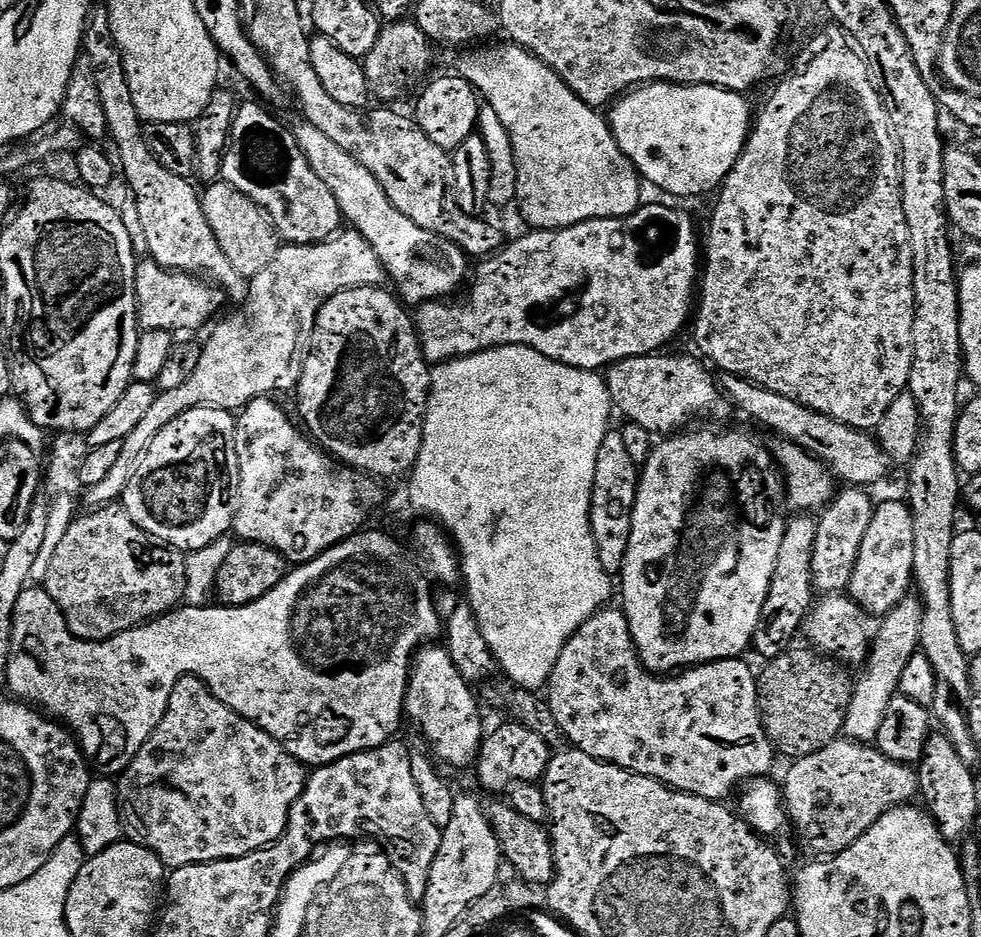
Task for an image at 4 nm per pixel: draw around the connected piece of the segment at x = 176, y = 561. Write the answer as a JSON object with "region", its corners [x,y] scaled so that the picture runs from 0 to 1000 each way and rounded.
{"region":[[[102,540],[90,544],[87,551],[78,550],[64,571],[51,604],[47,626],[65,652],[73,676],[85,683],[109,683],[112,679],[119,679],[122,674],[140,670],[168,653],[176,652],[189,639],[192,631],[192,593],[185,586],[145,566],[129,541]]]}

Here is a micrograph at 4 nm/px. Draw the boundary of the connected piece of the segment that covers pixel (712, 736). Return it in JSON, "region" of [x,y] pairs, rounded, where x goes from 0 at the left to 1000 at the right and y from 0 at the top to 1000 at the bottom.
{"region":[[[617,647],[607,653],[588,674],[577,685],[573,698],[569,698],[569,707],[563,716],[563,723],[557,731],[557,746],[569,775],[575,781],[575,787],[580,795],[586,796],[590,801],[601,805],[608,811],[616,811],[620,815],[628,815],[639,824],[645,824],[651,828],[662,828],[673,832],[683,841],[690,841],[693,845],[702,845],[708,850],[715,850],[721,854],[741,855],[746,844],[749,846],[755,840],[754,832],[766,835],[772,830],[784,827],[787,814],[791,811],[792,795],[780,777],[780,766],[777,763],[776,752],[773,750],[773,721],[767,718],[767,713],[761,709],[761,703],[727,704],[725,709],[710,709],[692,719],[663,719],[653,707],[648,694],[648,687],[644,683],[644,673],[640,667],[640,658],[631,648]]]}

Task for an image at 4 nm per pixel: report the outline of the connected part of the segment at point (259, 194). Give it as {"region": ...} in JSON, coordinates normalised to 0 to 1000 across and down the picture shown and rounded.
{"region":[[[246,110],[241,116],[241,128],[236,131],[236,148],[228,162],[227,195],[247,203],[249,207],[272,226],[286,257],[294,260],[324,260],[341,252],[349,243],[349,227],[345,211],[340,209],[336,199],[332,196],[316,177],[316,173],[306,153],[302,150],[302,142],[293,137],[281,124],[276,124],[265,111]]]}

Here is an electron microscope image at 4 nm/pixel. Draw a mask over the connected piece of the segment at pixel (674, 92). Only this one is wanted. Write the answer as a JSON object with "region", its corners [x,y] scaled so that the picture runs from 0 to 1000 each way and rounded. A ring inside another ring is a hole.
{"region":[[[670,88],[649,92],[633,101],[631,106],[623,112],[622,131],[630,156],[635,159],[642,169],[648,182],[652,185],[657,193],[670,196],[673,201],[678,201],[685,209],[718,209],[721,205],[729,206],[738,195],[738,191],[746,185],[748,177],[754,172],[754,165],[762,155],[762,146],[769,137],[769,120],[767,124],[767,111],[762,108],[764,104],[756,98],[746,98],[742,94],[733,94],[727,90],[679,90]]]}

